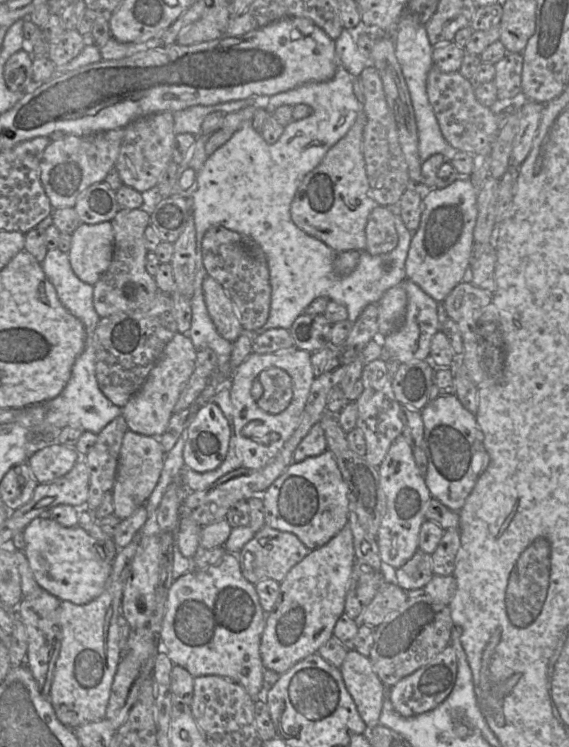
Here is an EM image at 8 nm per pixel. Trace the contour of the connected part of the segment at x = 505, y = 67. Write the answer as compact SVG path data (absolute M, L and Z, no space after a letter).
M507 52L495 65L494 82L498 100L513 98L522 92L523 54Z

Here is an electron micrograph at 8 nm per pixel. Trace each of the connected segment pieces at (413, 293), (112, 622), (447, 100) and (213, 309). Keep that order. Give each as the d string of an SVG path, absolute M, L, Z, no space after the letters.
M405 279L399 285L407 293L404 322L398 330L385 337L379 337L383 347L383 357L394 357L399 363L408 363L411 360L430 360L432 338L441 330L437 315L438 302L409 279Z
M139 534L126 547L118 550L113 560L112 572L105 589L96 599L84 605L76 605L70 601L61 601L60 603L59 622L62 629L62 642L54 669L49 699L57 718L70 729L75 729L89 722L97 722L105 719L114 677L123 657L123 651L120 646L118 617L122 614L124 587L138 545Z
M433 64L427 76L426 89L441 132L455 151L473 156L491 152L492 143L499 131L499 116L477 100L472 81L467 80L459 71L444 73Z
M209 275L204 278L202 288L208 313L218 333L233 343L244 330L231 298L222 285Z

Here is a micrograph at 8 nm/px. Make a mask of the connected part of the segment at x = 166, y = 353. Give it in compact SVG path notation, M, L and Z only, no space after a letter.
M176 332L165 346L143 385L121 408L121 414L127 422L128 430L146 436L160 437L167 429L180 393L196 366L197 350L191 339L188 334Z

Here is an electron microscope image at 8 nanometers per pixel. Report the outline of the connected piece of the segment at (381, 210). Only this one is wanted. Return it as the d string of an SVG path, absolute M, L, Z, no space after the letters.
M376 206L366 224L366 248L371 255L392 252L398 245L398 233L394 224L393 208L397 206Z

